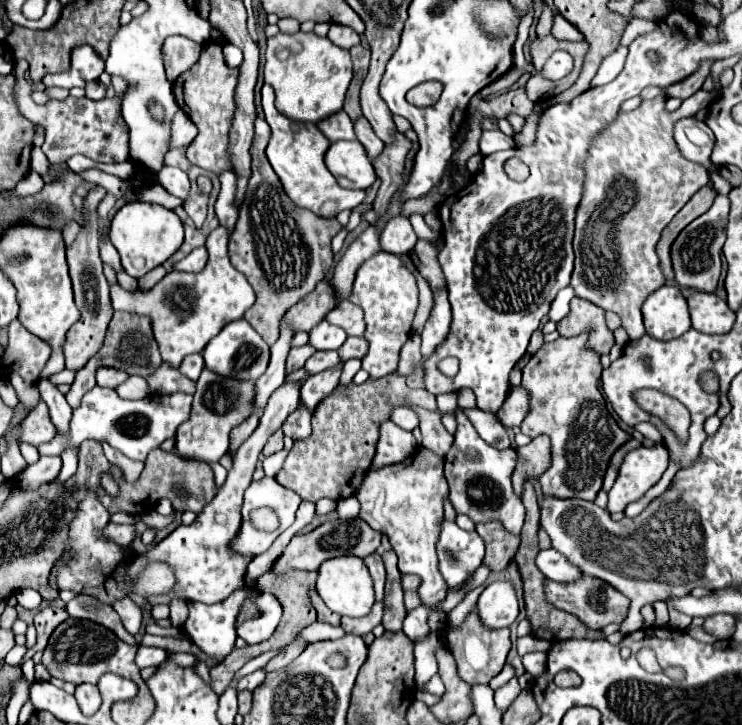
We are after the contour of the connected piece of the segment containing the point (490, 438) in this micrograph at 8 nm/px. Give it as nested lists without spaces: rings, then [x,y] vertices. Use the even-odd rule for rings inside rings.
[[[473,408],[473,410],[461,410],[469,420],[471,424],[475,426],[475,430],[479,432],[479,436],[491,444],[493,448],[499,448],[499,450],[504,450],[511,447],[511,441],[509,439],[507,430],[505,426],[497,420],[495,414],[491,412],[481,412],[479,408]]]

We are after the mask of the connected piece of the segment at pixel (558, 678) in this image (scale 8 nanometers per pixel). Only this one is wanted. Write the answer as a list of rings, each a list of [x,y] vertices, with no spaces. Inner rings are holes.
[[[562,670],[555,676],[555,684],[557,686],[579,686],[582,679],[579,678],[579,675],[571,670]]]

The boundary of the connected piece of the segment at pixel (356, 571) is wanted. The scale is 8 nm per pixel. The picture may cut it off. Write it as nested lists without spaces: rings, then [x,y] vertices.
[[[341,556],[323,562],[317,578],[317,594],[323,598],[327,608],[341,616],[365,616],[367,612],[371,612],[375,604],[375,590],[369,570],[365,562],[355,556]]]

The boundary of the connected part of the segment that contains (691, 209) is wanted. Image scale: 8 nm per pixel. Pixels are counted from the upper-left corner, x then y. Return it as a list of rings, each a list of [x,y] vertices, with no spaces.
[[[711,184],[703,186],[699,192],[693,194],[693,198],[683,206],[683,210],[671,220],[671,224],[663,230],[661,234],[661,240],[657,244],[657,254],[661,258],[661,270],[667,278],[667,284],[675,284],[675,276],[673,276],[673,266],[671,266],[671,256],[669,256],[669,250],[671,250],[671,244],[675,242],[675,238],[679,236],[679,232],[689,224],[693,222],[697,216],[701,216],[703,212],[707,212],[711,208],[711,204],[715,202],[717,198],[717,192]]]

